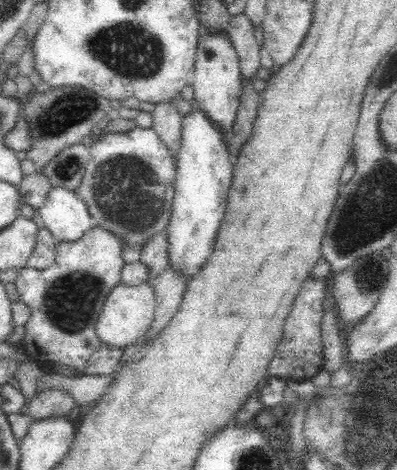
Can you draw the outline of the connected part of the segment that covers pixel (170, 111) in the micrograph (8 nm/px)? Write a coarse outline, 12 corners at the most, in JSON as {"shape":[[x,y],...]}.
{"shape":[[172,101],[155,104],[152,127],[177,157],[185,116]]}

